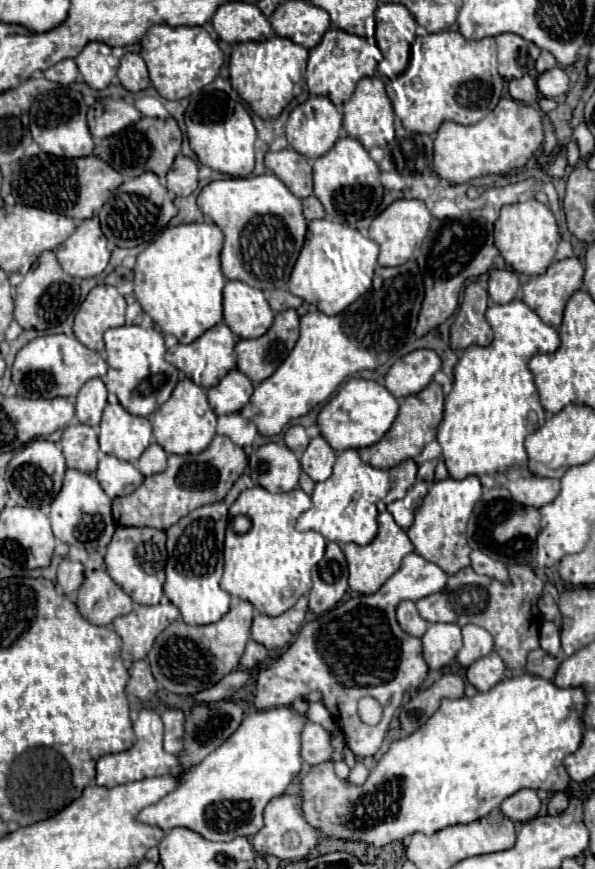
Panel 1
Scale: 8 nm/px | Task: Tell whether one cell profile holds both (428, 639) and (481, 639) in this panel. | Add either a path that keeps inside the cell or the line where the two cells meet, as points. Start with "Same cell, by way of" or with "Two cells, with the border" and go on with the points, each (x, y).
Two cells, with the border (455, 662), (456, 655), (459, 653), (459, 650), (463, 647), (462, 627)

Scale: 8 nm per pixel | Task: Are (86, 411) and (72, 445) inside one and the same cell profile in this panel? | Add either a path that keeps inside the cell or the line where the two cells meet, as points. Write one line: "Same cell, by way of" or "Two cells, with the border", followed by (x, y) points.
Two cells, with the border (75, 408), (77, 408), (77, 420), (79, 420), (81, 424), (88, 424), (89, 426), (95, 428)

